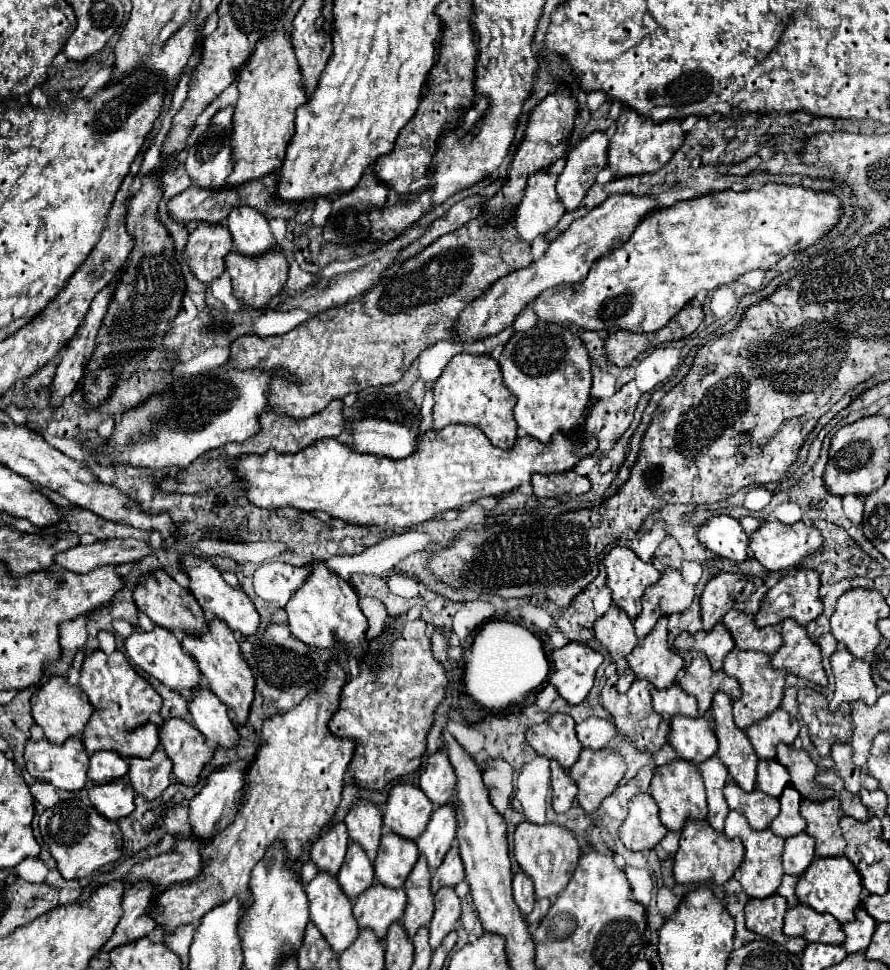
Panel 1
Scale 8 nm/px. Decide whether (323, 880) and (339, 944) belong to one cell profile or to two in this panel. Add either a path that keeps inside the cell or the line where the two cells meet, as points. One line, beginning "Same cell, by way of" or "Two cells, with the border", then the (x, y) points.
Same cell, by way of (318, 905)

